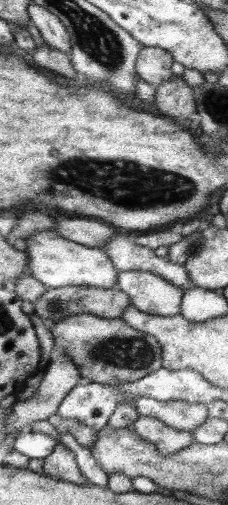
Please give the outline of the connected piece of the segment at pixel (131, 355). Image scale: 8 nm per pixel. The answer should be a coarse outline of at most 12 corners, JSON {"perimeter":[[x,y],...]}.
{"perimeter":[[123,318],[54,321],[81,379],[117,386],[162,368],[162,349]]}

